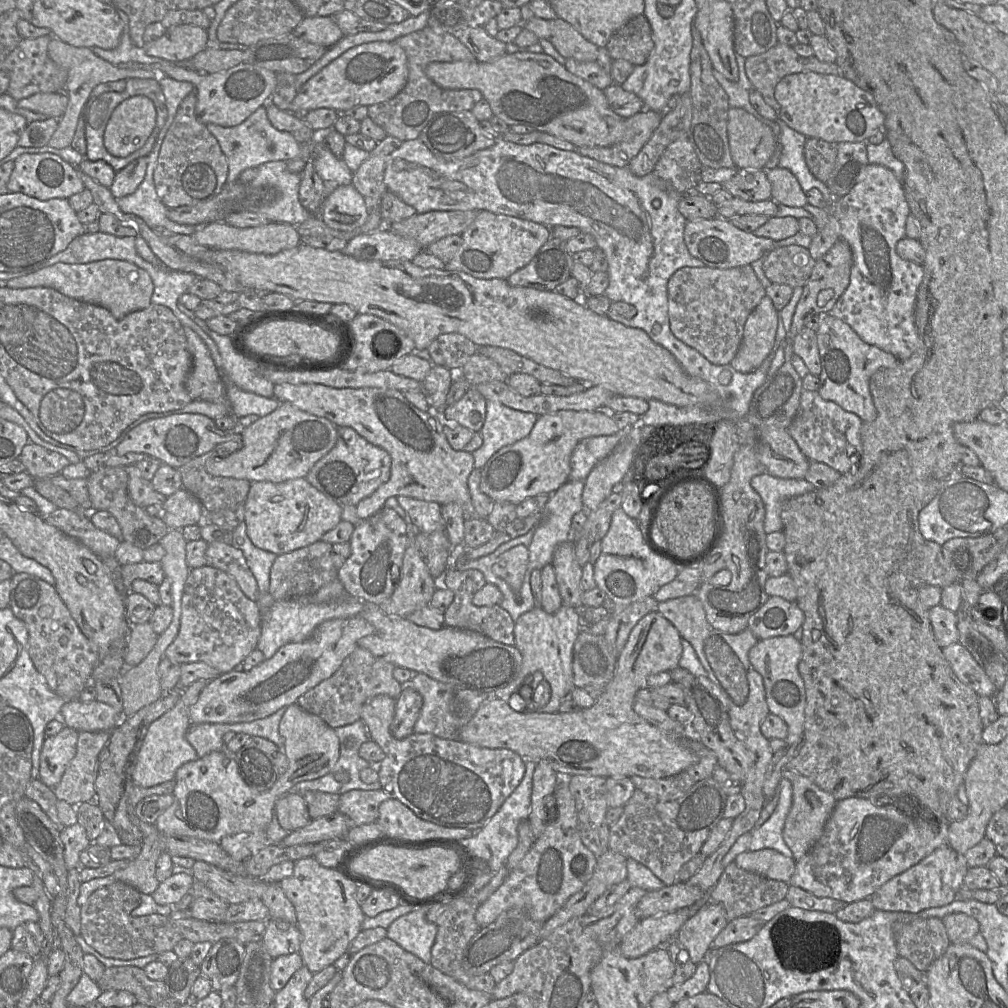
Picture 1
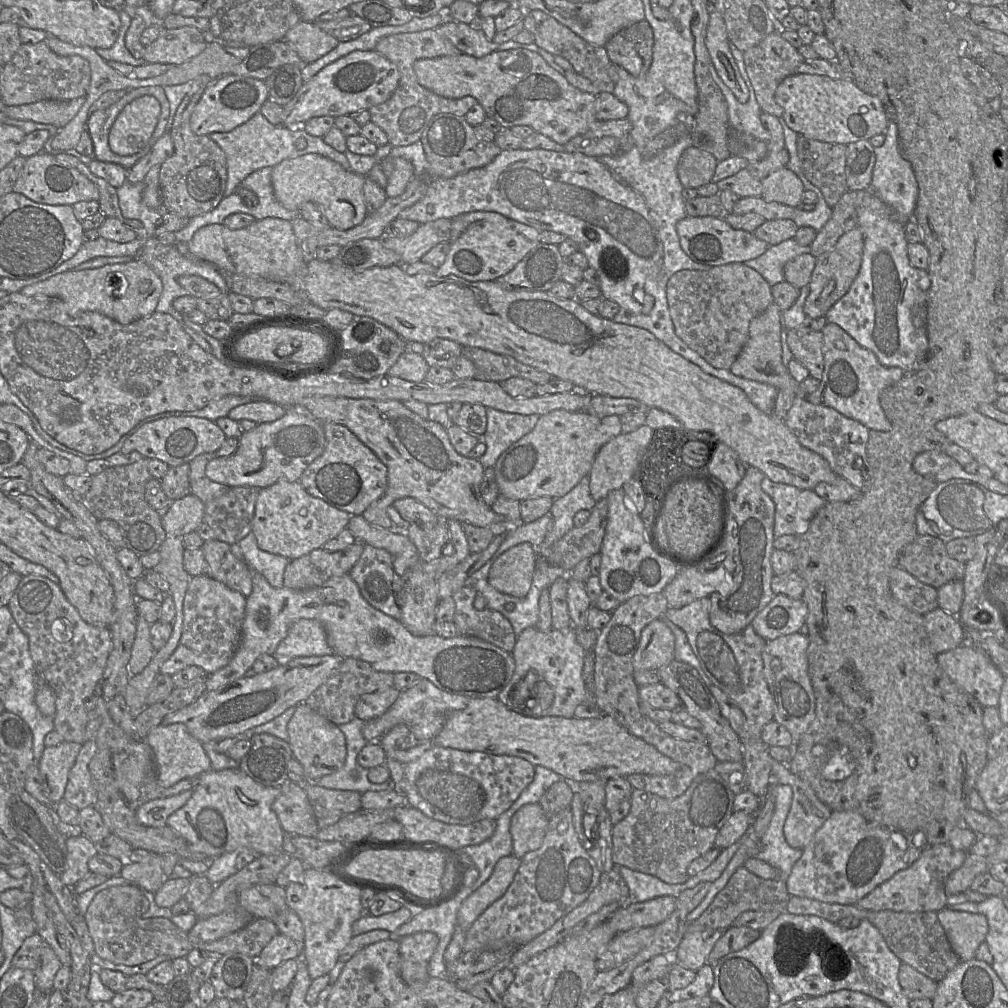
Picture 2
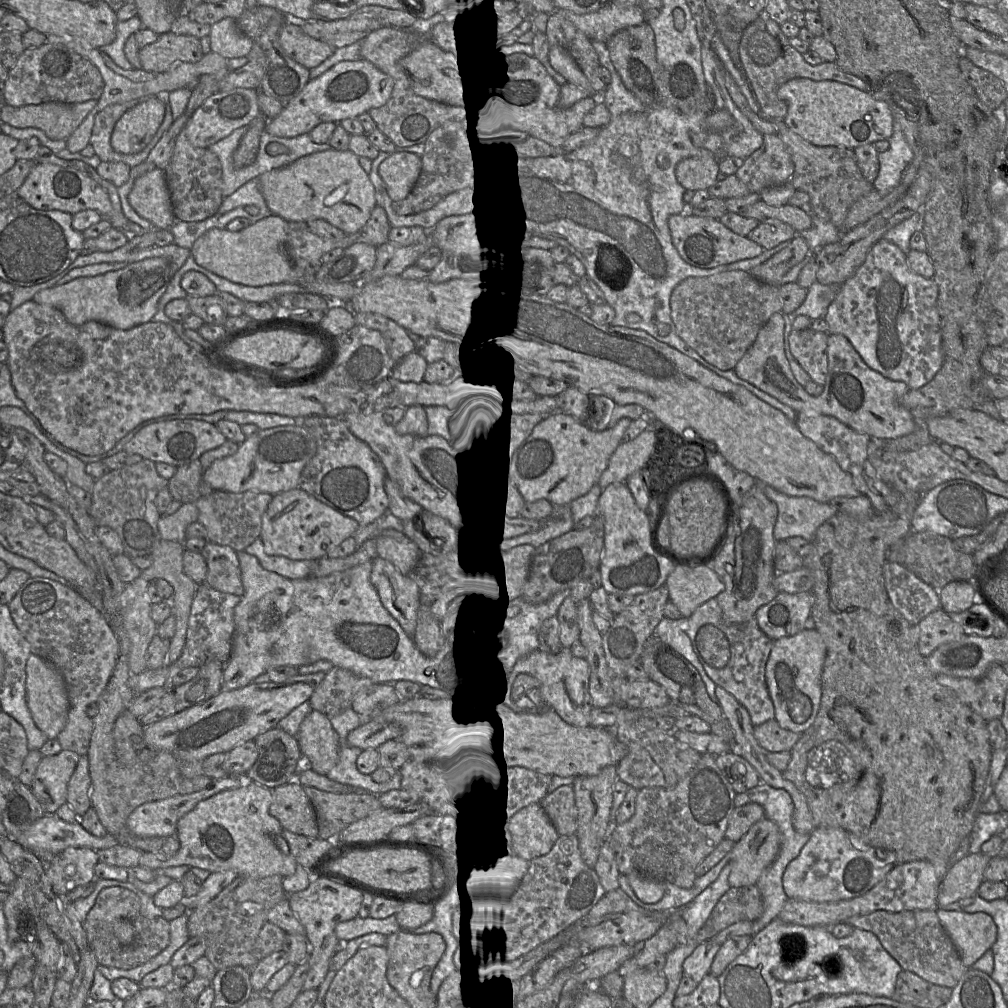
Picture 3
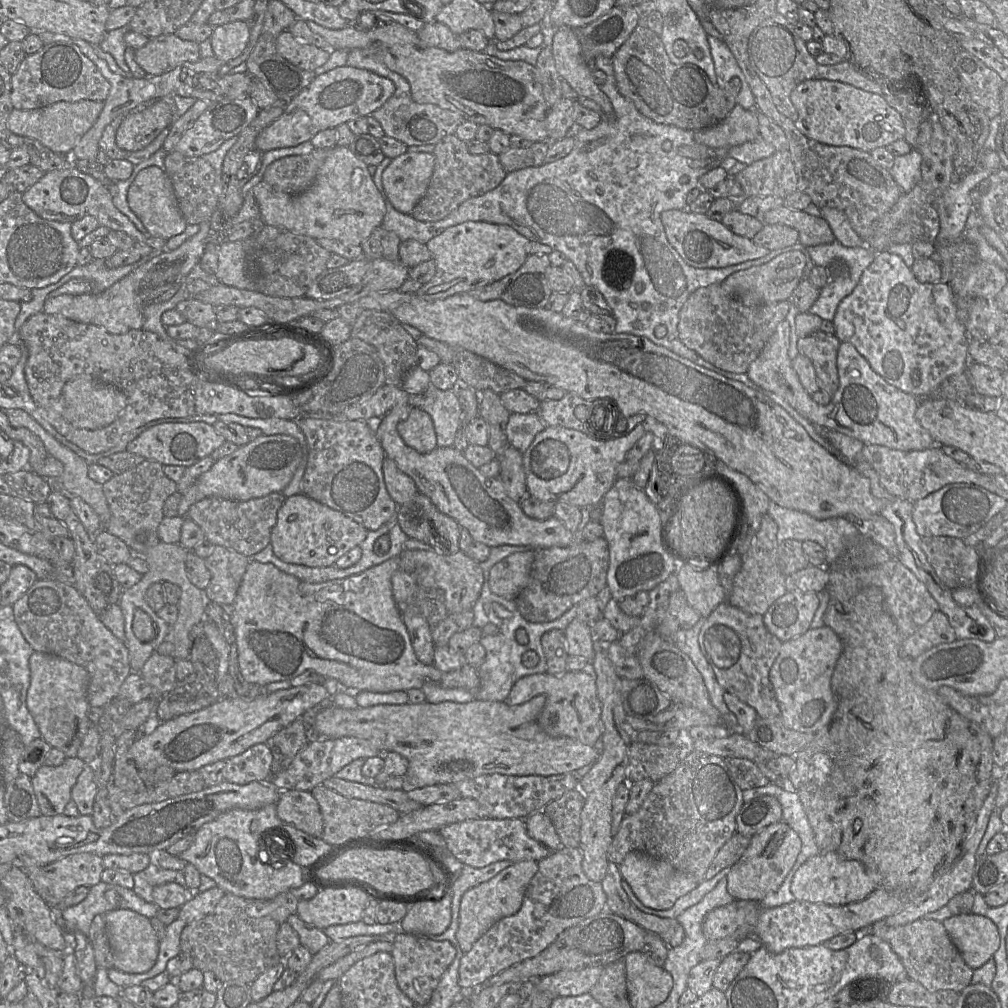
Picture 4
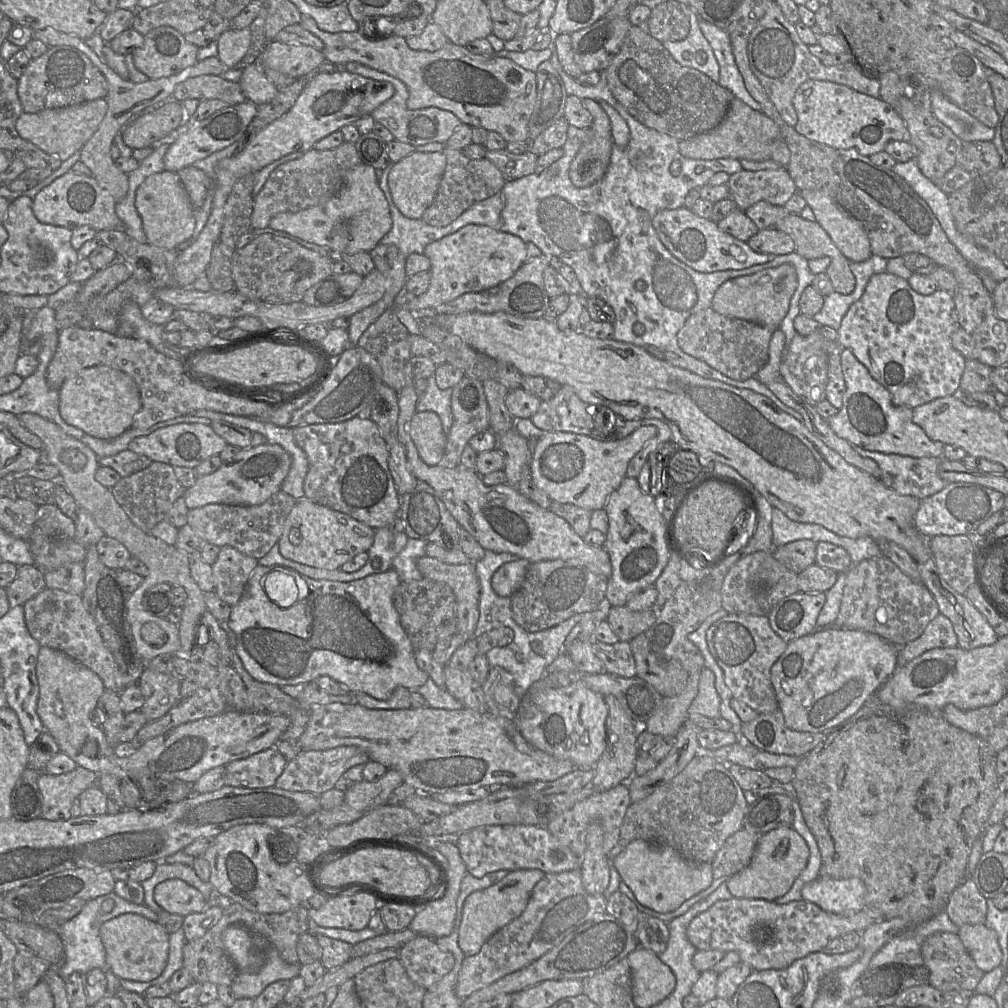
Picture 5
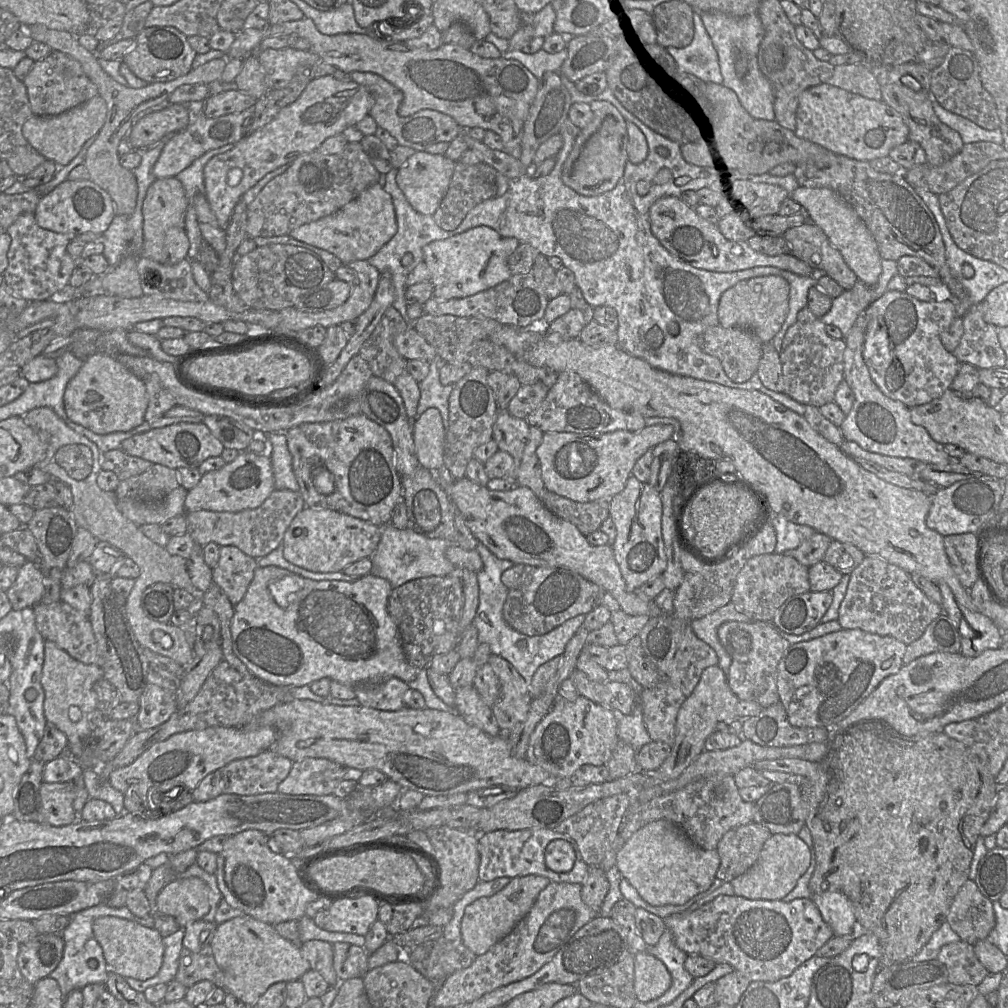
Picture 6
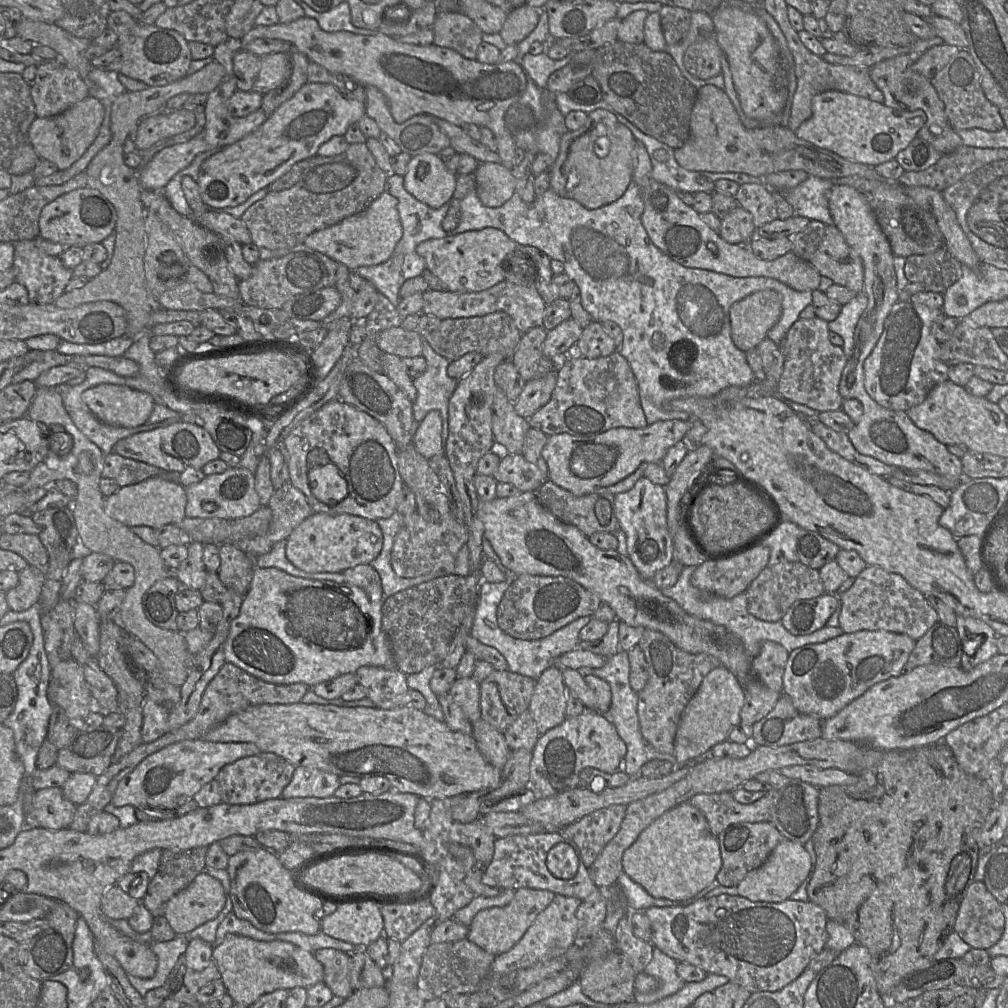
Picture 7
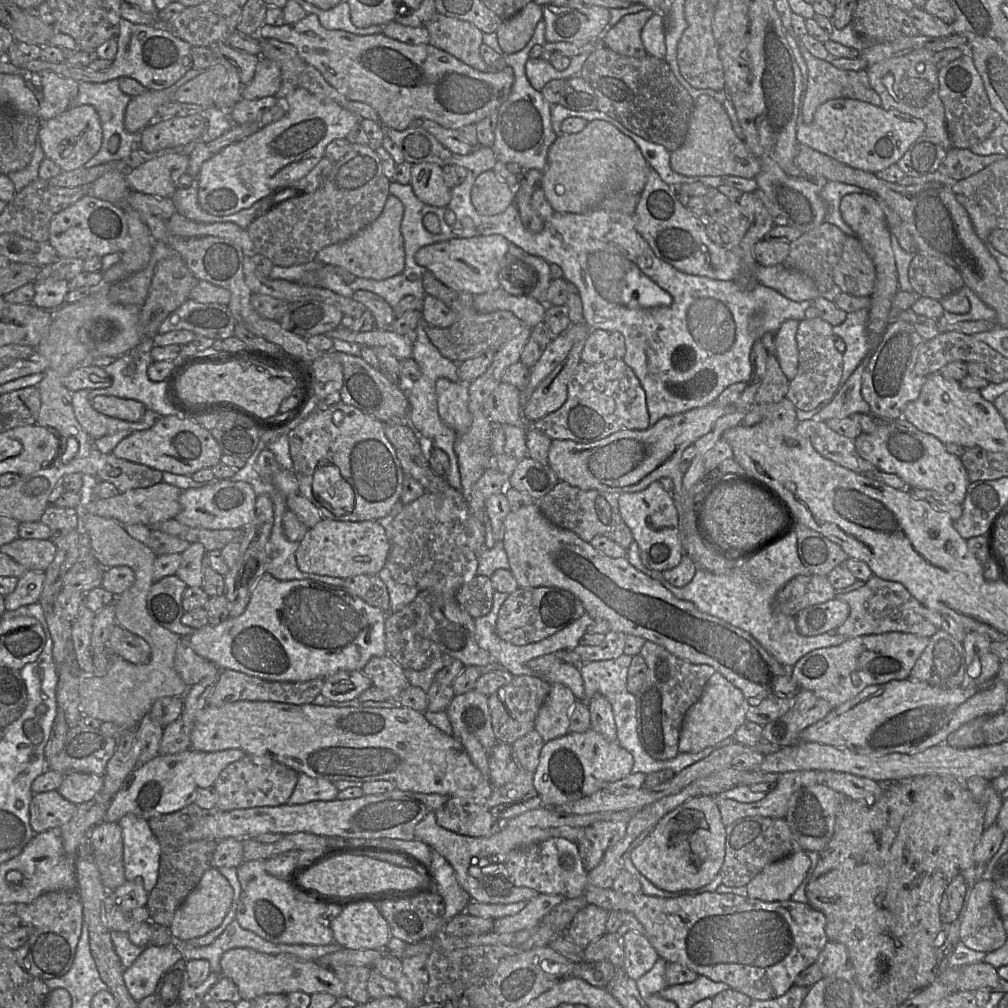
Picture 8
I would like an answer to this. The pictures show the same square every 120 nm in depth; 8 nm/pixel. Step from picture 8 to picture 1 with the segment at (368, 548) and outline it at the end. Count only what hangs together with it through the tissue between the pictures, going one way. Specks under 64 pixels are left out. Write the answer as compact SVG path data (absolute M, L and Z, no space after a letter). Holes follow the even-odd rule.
M305 477L280 483L251 482L244 508L244 523L251 542L276 555L322 540L322 536L342 520L342 507L311 485Z

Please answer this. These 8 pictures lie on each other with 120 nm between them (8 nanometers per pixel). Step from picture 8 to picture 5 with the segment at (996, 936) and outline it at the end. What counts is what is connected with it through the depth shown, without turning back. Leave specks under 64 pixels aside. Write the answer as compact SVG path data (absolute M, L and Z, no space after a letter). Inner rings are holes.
M966 879L950 895L945 911L957 926L984 924L987 899L978 891L972 879Z

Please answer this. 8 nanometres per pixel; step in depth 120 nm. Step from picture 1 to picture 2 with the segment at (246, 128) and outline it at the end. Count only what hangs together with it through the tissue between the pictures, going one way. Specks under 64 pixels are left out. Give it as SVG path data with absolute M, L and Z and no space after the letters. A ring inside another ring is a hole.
M261 112L255 113L248 121L229 132L214 132L209 137L223 150L227 162L227 180L224 196L236 191L241 182L252 172L274 167L283 160L304 155L304 149L297 149L295 142L303 138L301 127L287 128L283 125L273 125Z

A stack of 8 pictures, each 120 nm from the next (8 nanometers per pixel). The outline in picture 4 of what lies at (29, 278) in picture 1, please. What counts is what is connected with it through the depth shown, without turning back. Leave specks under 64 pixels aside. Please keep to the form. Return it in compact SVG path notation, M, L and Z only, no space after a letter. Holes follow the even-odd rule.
M205 221L199 226L198 233L179 248L173 251L158 252L149 261L137 267L108 289L99 293L63 294L47 298L43 311L48 314L62 315L79 323L100 326L112 334L125 334L130 330L142 329L145 306L176 284L181 284L194 266L200 262L205 247L210 241L224 241L212 239L210 221Z

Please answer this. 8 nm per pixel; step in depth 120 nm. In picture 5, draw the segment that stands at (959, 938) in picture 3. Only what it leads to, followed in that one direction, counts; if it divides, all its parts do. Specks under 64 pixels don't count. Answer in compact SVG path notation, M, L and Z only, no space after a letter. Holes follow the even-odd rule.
M985 923L958 927L957 935L976 966L984 973L1000 966L1002 951L997 934Z

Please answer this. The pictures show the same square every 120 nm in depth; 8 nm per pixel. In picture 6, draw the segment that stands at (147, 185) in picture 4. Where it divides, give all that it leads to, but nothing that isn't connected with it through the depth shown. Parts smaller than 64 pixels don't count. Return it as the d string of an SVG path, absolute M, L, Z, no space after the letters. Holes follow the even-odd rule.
M176 177L157 178L152 182L142 205L141 256L165 265L173 265L187 258L189 238L185 231L185 213L189 204L185 189Z

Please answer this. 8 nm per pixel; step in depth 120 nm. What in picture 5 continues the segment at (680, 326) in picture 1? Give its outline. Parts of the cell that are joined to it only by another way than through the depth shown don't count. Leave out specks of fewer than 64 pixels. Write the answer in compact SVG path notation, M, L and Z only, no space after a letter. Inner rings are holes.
M712 307L689 316L677 334L679 347L688 355L706 362L737 381L755 377L768 359L768 348L775 329L715 312Z

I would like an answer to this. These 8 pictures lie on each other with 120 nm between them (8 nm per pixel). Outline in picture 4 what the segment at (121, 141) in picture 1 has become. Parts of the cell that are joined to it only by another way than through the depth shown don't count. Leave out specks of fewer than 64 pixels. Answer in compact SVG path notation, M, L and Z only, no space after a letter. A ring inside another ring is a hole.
M163 97L144 110L126 115L116 132L116 144L127 151L146 148L175 121L175 104L172 97Z

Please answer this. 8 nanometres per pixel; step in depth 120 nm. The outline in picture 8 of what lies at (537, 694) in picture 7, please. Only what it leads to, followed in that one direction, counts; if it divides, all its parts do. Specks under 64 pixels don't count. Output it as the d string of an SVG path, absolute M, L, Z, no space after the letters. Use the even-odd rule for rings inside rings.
M551 684L535 719L535 729L546 743L569 733L569 714L578 700L563 684Z

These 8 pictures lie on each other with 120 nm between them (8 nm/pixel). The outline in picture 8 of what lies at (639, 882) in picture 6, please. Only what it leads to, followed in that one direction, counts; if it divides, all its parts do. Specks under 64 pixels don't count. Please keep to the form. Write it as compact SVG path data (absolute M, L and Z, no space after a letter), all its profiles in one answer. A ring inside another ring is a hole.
M713 796L694 797L668 813L631 852L636 869L667 892L695 890L711 883L725 858L726 826Z

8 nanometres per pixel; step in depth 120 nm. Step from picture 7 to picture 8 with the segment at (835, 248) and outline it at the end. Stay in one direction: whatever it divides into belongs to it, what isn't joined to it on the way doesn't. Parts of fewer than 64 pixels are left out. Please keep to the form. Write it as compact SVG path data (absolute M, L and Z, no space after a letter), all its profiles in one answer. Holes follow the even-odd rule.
M848 235L841 256L833 269L834 283L845 293L871 296L876 270L871 257L856 235Z

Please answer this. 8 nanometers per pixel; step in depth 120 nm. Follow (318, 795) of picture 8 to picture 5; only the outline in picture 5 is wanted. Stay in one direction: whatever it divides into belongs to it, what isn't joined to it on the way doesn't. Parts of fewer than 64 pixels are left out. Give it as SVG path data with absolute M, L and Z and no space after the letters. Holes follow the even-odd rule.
M344 745L327 750L302 750L297 756L288 761L275 786L288 791L309 792L315 795L335 787L343 773L358 764L366 764L368 754L360 747Z

